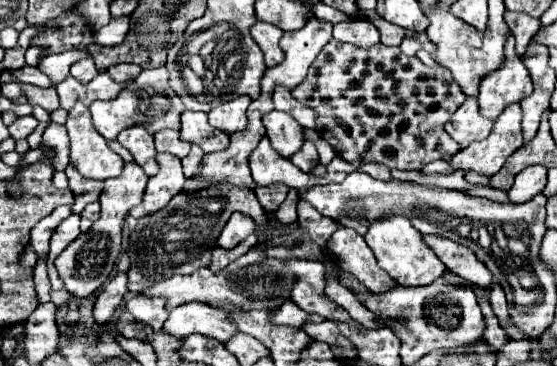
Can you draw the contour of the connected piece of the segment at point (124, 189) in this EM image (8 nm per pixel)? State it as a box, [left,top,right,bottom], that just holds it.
[55,162,149,298]

